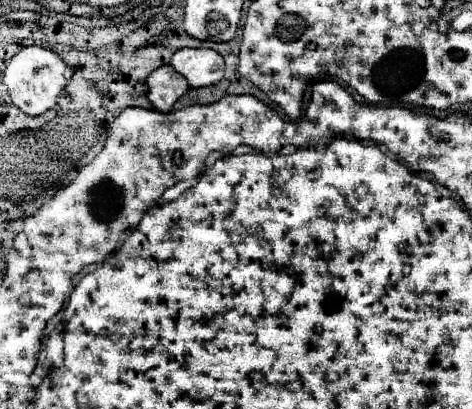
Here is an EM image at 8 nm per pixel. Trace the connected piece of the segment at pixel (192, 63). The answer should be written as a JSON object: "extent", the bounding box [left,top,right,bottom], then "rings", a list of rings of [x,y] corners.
{"extent":[170,49,224,87],"rings":[[[178,49],[170,65],[186,77],[190,87],[214,85],[224,77],[224,59],[212,49]]]}

